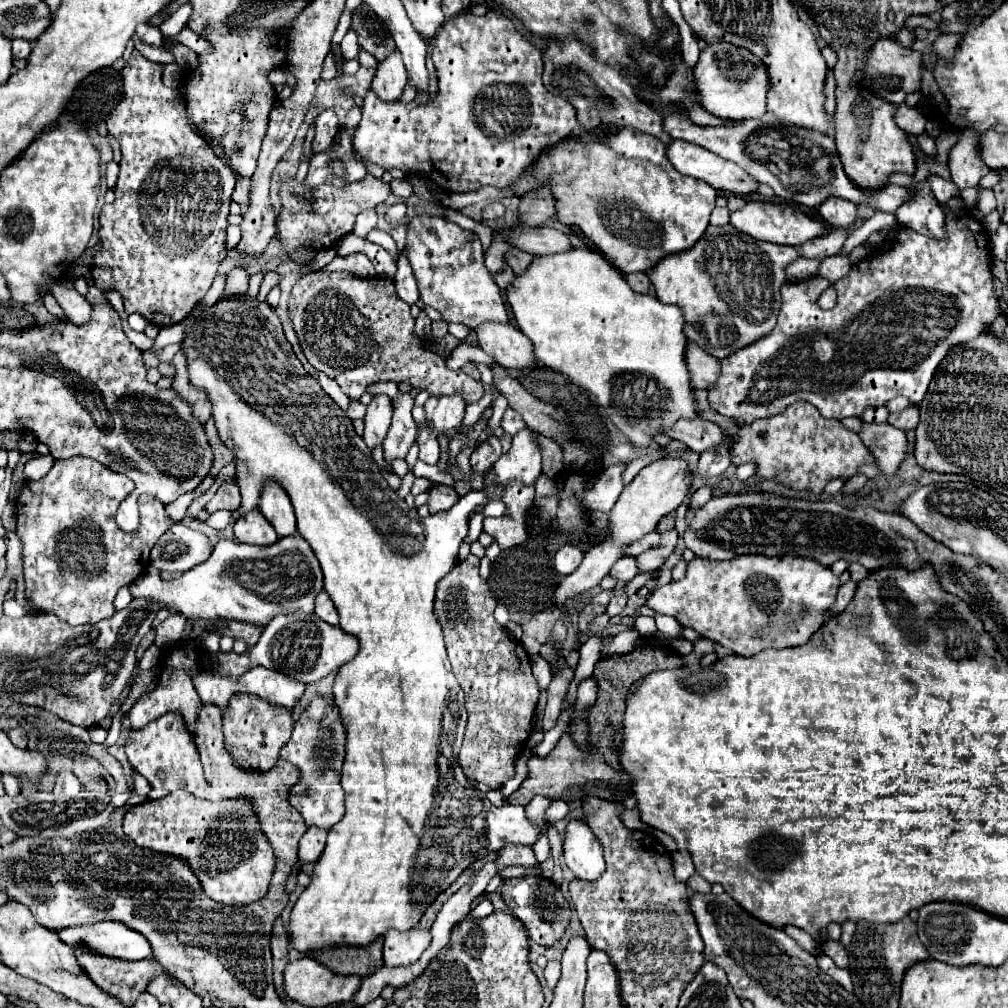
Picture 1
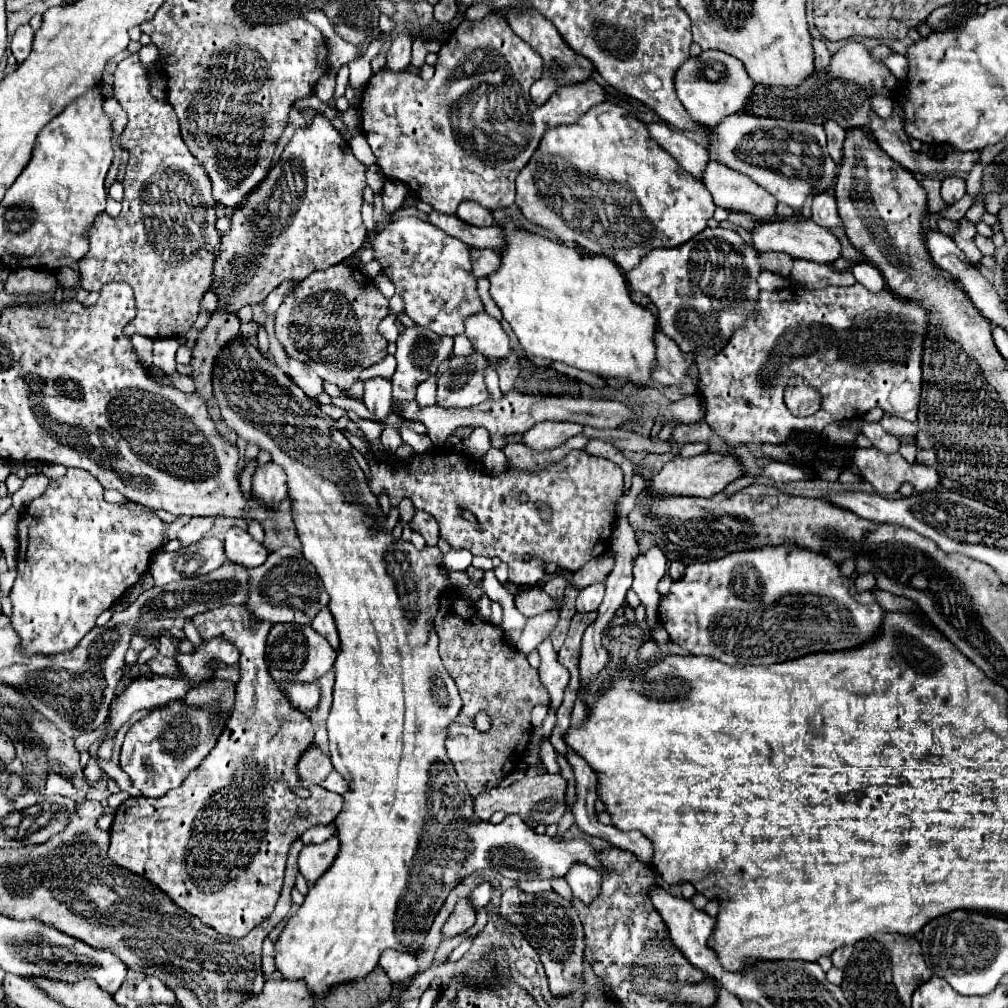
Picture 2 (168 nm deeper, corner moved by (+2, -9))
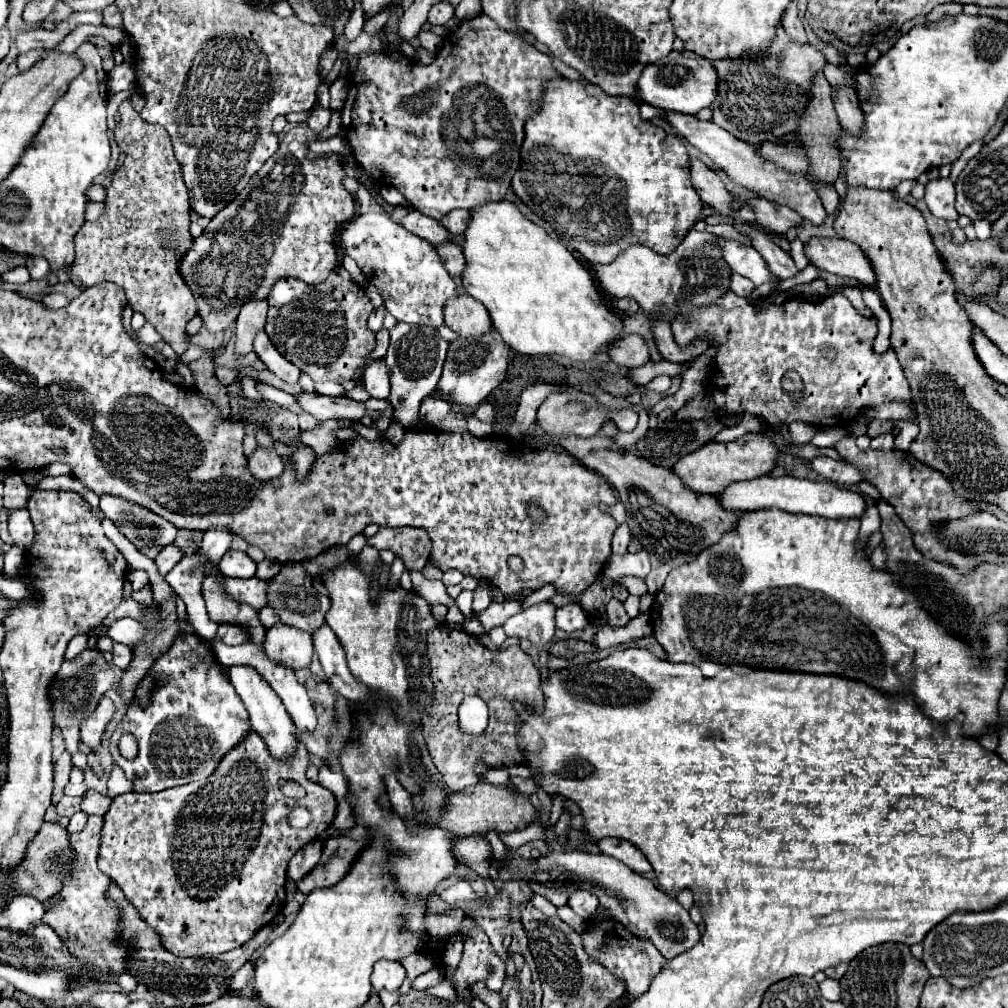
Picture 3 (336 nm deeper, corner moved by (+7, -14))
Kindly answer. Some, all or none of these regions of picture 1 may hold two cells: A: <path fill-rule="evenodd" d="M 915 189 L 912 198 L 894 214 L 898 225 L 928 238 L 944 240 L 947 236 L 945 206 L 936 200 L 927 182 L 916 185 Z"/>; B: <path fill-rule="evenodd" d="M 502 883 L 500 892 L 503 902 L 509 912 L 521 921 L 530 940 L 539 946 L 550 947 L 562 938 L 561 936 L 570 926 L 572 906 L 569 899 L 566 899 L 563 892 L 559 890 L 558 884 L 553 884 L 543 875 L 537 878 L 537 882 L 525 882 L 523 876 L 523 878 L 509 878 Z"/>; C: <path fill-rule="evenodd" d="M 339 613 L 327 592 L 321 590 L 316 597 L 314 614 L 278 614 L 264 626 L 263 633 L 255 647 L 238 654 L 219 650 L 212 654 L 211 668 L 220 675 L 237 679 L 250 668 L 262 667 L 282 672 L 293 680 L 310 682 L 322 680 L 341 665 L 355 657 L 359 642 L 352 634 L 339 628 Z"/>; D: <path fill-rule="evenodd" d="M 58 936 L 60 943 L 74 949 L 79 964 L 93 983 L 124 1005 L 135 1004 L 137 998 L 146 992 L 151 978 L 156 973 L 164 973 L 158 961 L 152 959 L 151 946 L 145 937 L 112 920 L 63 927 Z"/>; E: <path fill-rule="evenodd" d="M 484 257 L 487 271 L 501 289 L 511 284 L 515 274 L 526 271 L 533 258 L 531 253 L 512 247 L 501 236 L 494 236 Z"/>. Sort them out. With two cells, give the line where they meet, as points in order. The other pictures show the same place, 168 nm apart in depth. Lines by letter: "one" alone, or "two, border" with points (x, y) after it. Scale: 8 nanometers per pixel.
A: one
B: one
C: two, border (314, 614), (331, 625), (338, 625)
D: two, border (74, 949), (81, 946), (93, 954), (114, 959), (151, 959)
E: two, border (512, 248), (508, 249), (502, 257), (506, 265), (515, 273)

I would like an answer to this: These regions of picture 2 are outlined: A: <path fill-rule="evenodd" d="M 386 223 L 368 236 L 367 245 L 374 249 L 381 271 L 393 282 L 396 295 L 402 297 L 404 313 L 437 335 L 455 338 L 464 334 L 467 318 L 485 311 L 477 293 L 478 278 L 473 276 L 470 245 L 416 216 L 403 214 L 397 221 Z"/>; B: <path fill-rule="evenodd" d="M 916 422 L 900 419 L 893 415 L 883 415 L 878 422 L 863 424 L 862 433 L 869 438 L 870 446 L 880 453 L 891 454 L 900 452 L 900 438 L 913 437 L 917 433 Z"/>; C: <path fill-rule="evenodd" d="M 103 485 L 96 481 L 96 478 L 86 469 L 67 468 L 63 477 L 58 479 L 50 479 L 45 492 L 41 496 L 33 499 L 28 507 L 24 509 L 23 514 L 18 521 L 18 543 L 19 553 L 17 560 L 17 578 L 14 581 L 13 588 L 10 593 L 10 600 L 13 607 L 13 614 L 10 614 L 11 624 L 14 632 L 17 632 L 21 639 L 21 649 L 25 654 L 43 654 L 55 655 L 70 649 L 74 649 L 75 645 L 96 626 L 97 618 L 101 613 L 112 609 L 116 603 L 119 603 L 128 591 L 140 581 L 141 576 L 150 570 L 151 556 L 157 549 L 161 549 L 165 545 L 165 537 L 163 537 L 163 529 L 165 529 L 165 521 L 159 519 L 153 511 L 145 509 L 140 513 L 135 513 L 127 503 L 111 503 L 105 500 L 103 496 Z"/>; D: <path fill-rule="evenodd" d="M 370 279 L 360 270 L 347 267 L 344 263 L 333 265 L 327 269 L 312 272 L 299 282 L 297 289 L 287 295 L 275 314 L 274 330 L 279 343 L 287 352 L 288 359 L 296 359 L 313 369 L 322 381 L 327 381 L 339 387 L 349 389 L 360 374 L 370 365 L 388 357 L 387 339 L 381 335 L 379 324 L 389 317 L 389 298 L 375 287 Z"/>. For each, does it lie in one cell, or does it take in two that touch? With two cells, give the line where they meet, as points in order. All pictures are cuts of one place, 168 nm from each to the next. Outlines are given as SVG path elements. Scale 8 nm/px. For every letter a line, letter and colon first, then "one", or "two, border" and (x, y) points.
A: one
B: two, border (877, 422), (886, 432), (899, 438)
C: one
D: one

